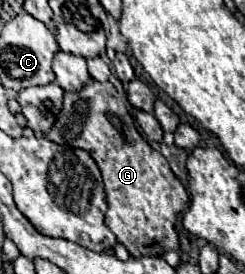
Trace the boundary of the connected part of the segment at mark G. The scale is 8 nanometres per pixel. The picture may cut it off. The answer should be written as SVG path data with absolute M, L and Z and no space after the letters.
M91 80L83 90L67 92L59 118L45 136L59 146L81 148L93 156L93 160L97 162L97 166L101 170L103 186L105 186L105 194L107 194L105 224L115 234L117 242L129 250L131 256L141 258L141 256L145 256L145 252L147 252L147 256L161 256L163 252L177 250L179 236L175 232L175 222L177 222L177 216L181 214L181 210L187 206L189 194L183 188L183 184L175 178L175 174L171 172L165 156L161 152L153 150L147 144L147 140L143 140L143 136L135 128L131 114L127 112L125 104L123 104L119 92L115 90L115 86L111 82L101 84L101 82Z

